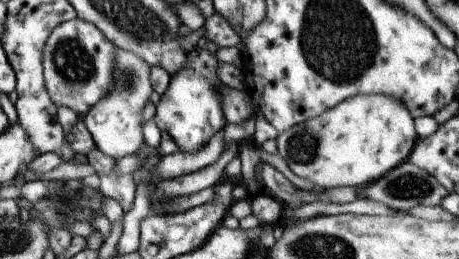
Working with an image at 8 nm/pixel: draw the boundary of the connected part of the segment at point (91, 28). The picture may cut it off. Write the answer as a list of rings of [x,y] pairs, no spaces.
[[[79,17],[53,28],[43,49],[42,66],[45,88],[56,108],[67,106],[84,116],[99,100],[103,100],[103,96],[107,96],[115,84],[113,68],[117,49],[95,24]]]

